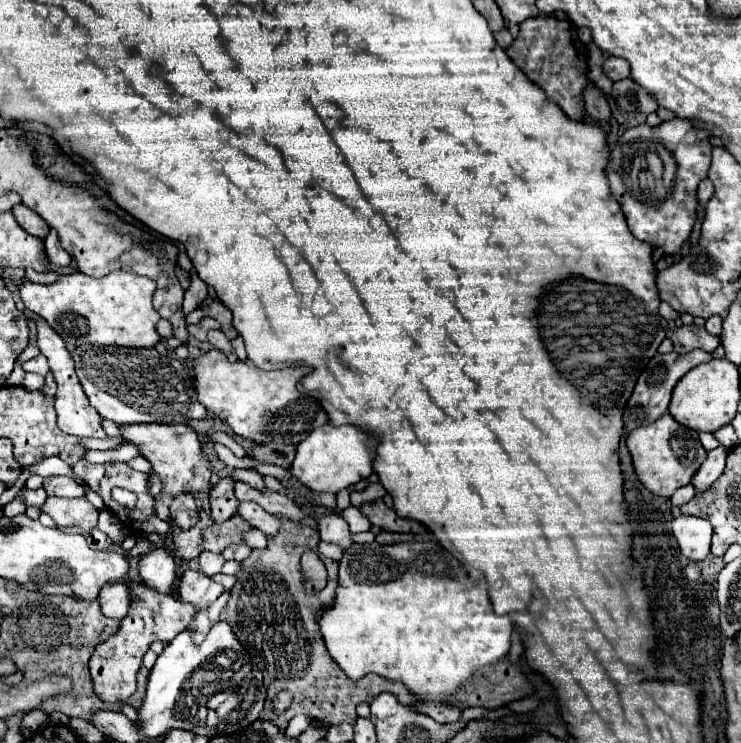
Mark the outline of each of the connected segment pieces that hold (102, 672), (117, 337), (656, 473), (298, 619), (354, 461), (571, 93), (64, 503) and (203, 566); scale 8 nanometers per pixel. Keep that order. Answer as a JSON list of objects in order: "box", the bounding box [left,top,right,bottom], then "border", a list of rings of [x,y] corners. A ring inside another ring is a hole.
[{"box":[90,581,194,703],"border":[[[138,581],[126,583],[130,589],[130,609],[126,619],[122,619],[120,629],[114,637],[100,643],[90,659],[90,675],[94,683],[94,693],[104,703],[122,703],[136,691],[136,673],[142,665],[142,657],[154,641],[170,643],[178,633],[182,633],[194,619],[194,607],[178,601],[172,595],[158,593]]]},{"box":[20,271,160,347],"border":[[[76,271],[70,275],[58,277],[50,285],[40,285],[26,279],[20,285],[20,297],[26,309],[42,317],[72,347],[82,341],[100,343],[100,345],[120,345],[120,347],[154,347],[160,341],[160,335],[156,333],[156,323],[160,315],[152,307],[154,291],[156,291],[156,283],[152,279],[140,277],[130,271],[114,271],[102,279],[92,279]]]},{"box":[626,415,706,499],"border":[[[670,415],[660,417],[658,421],[628,433],[626,447],[632,455],[634,471],[640,479],[640,483],[654,495],[660,495],[666,499],[672,497],[672,493],[678,487],[688,485],[692,481],[694,473],[700,469],[702,461],[706,459],[706,449],[698,441],[698,433],[688,427],[682,427]]]},{"box":[220,517,418,725],"border":[[[286,517],[280,519],[280,531],[268,537],[264,549],[252,549],[250,557],[240,563],[236,583],[230,591],[230,599],[220,617],[226,617],[236,639],[248,651],[252,661],[264,675],[266,701],[272,703],[280,691],[292,691],[292,709],[286,711],[282,721],[290,721],[294,715],[308,715],[316,723],[340,725],[356,721],[356,705],[372,703],[374,697],[388,691],[398,697],[402,705],[414,707],[418,697],[410,693],[400,681],[390,681],[380,675],[366,675],[360,681],[350,681],[326,651],[320,635],[314,609],[326,609],[332,605],[338,585],[338,561],[320,555],[328,571],[328,583],[320,593],[306,593],[300,557],[306,549],[318,549],[318,531],[308,525],[298,525]]]},{"box":[288,425,376,493],"border":[[[322,425],[314,429],[298,447],[292,467],[288,469],[292,477],[296,477],[302,485],[316,493],[338,493],[356,485],[362,479],[372,475],[372,455],[376,449],[376,439],[356,429],[354,425]]]},{"box":[506,15,588,119],"border":[[[538,15],[532,19],[526,19],[520,25],[520,33],[514,39],[514,43],[506,49],[508,57],[514,59],[516,65],[522,67],[526,75],[530,75],[530,81],[534,81],[538,87],[546,91],[546,95],[562,107],[562,111],[570,119],[586,119],[586,111],[582,105],[582,91],[588,83],[588,49],[578,39],[578,31],[572,23],[560,21],[550,15]],[[534,73],[546,75],[546,77],[532,77]]]},{"box":[42,497,98,533],"border":[[[48,497],[42,505],[42,513],[50,515],[56,525],[76,525],[86,533],[92,531],[98,523],[98,511],[86,501],[86,497],[78,499],[62,499],[62,497]]]},{"box":[198,551,224,577],"border":[[[202,551],[198,555],[198,565],[200,565],[200,571],[206,575],[206,577],[212,577],[216,575],[222,565],[224,565],[224,557],[220,553],[212,553],[212,551]]]}]

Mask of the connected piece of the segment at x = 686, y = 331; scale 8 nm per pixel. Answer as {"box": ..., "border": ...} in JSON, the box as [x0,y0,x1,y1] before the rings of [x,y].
{"box":[668,325,720,353],"border":[[[696,325],[668,329],[668,337],[672,339],[676,353],[690,353],[694,349],[702,349],[702,351],[712,353],[720,345],[718,337],[710,335],[704,327],[696,327]]]}

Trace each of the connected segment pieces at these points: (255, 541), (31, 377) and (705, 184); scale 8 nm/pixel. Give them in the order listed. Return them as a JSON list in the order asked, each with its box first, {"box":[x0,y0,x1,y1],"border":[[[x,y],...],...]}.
[{"box":[244,529,266,547],"border":[[[250,529],[250,533],[244,533],[244,543],[248,547],[264,547],[266,545],[266,535],[258,529]]]},{"box":[22,373,44,391],"border":[[[26,373],[24,379],[22,379],[22,387],[30,389],[30,391],[42,389],[42,385],[44,385],[44,377],[38,377],[36,373]]]},{"box":[698,179,714,205],"border":[[[704,179],[704,181],[700,183],[700,187],[698,187],[698,199],[700,199],[700,203],[706,205],[706,203],[710,201],[712,193],[714,193],[714,185],[712,185],[712,181],[710,181],[710,179]]]}]

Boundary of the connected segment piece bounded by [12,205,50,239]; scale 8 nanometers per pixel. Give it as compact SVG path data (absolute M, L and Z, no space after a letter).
M16 205L12 209L16 221L20 223L20 227L28 233L32 233L34 237L40 237L40 239L46 239L46 235L50 233L50 227L46 225L46 221L42 217L38 217L38 213L34 213L32 209L28 209L26 205Z

